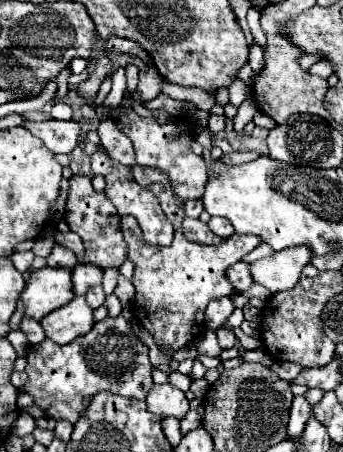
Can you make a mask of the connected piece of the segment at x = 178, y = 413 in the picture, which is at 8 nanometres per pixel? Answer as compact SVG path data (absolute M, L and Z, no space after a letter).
M170 383L164 385L154 385L146 397L148 411L160 417L174 417L174 419L184 419L188 413L188 399L186 395L172 387Z

